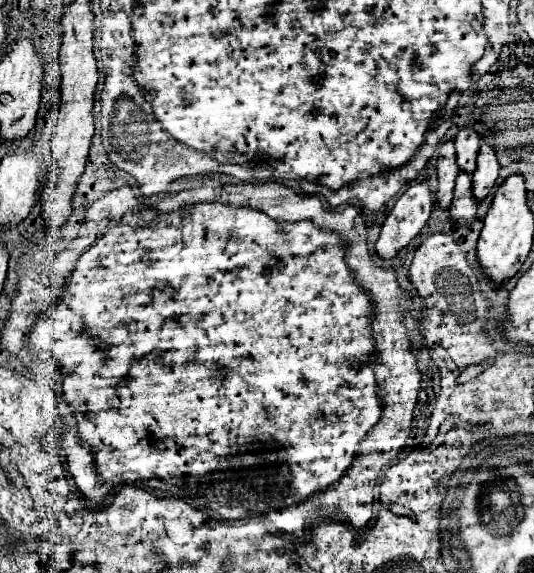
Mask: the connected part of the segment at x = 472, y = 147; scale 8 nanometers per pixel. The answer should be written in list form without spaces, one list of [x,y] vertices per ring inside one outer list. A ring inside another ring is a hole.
[[[462,126],[460,132],[454,138],[456,144],[456,158],[458,158],[458,166],[466,172],[474,172],[476,166],[476,156],[478,156],[478,134],[474,132],[472,126]]]

